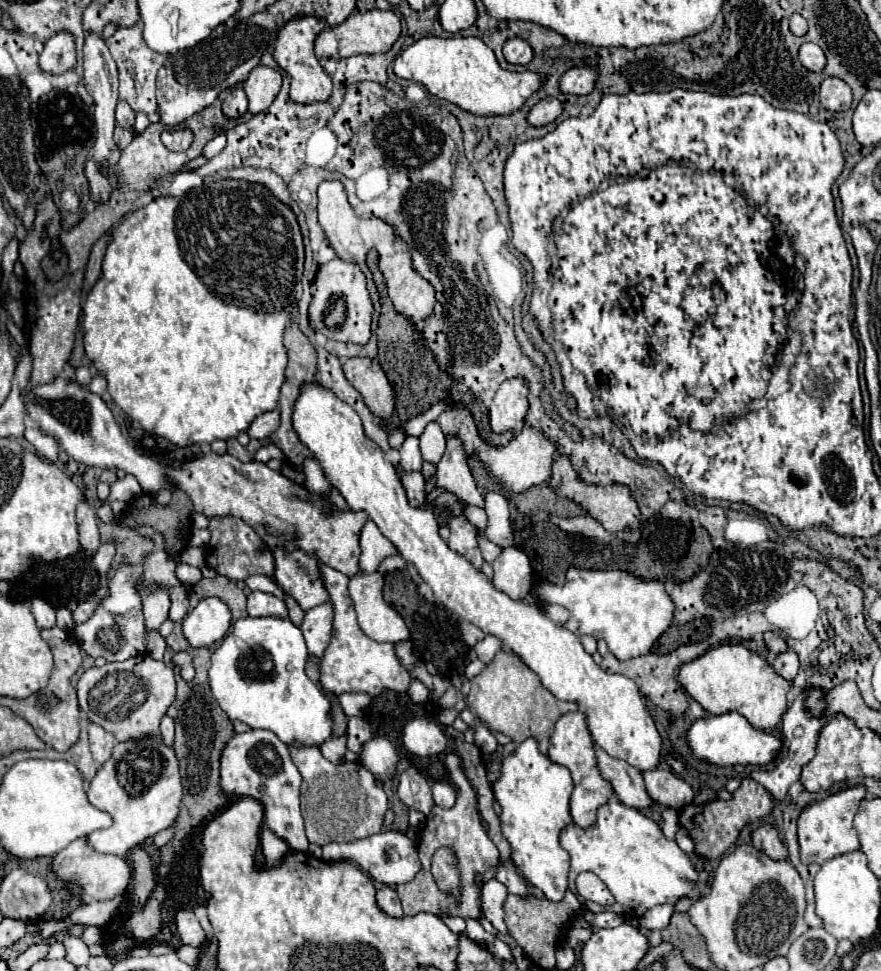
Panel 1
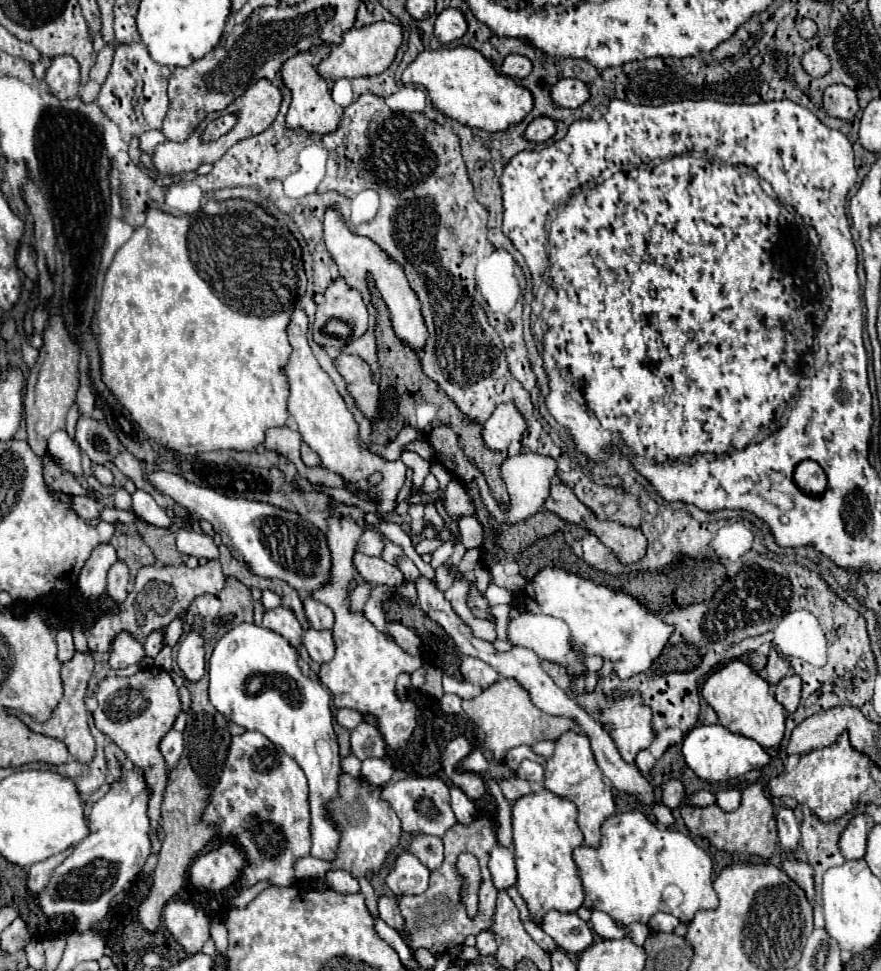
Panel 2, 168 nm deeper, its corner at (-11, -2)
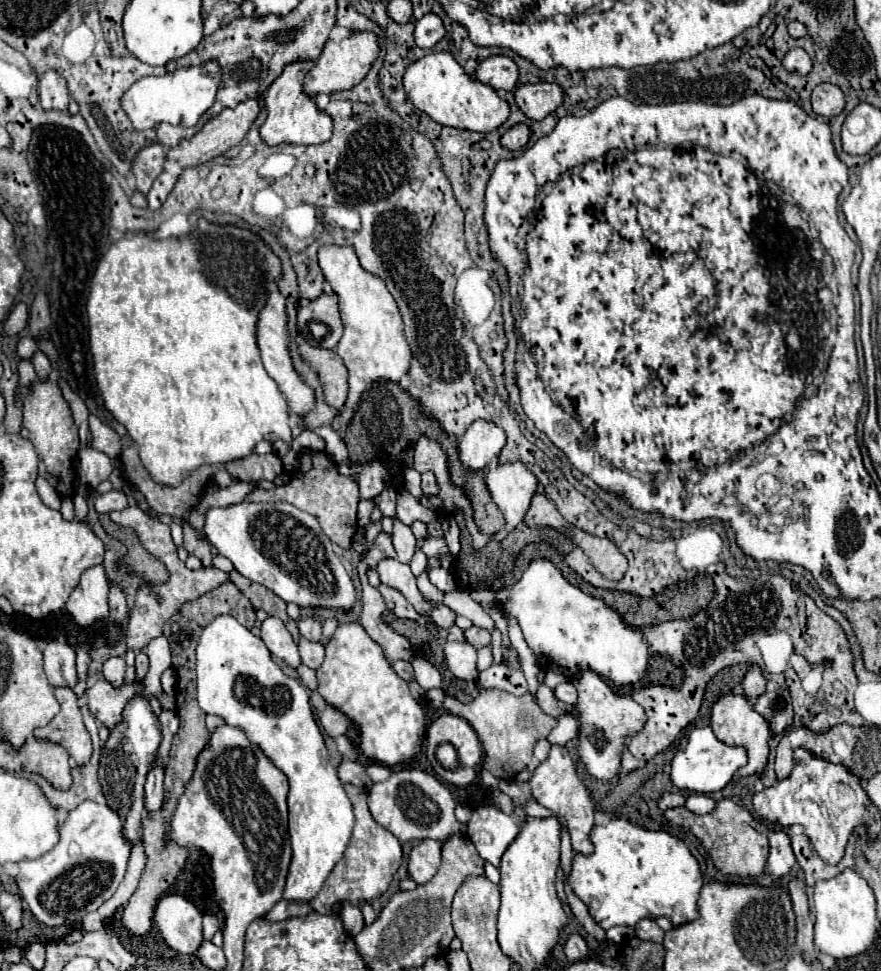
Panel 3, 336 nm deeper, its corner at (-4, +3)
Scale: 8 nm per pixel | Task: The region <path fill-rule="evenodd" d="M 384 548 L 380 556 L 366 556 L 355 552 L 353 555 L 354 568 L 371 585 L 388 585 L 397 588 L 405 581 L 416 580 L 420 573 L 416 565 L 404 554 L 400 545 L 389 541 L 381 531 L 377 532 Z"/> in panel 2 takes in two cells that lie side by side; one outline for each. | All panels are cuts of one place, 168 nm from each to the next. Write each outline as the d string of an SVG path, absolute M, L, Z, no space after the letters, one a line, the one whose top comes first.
M378 531L377 535L379 535L384 542L384 548L382 548L380 558L384 559L386 563L390 563L390 565L398 567L405 576L406 581L413 582L413 580L416 580L420 576L418 568L416 568L415 563L412 562L406 554L404 554L402 547L392 543L392 541L389 541L389 539L387 539L381 531Z
M355 552L353 565L365 582L371 583L373 586L388 585L396 589L406 581L398 567L386 563L380 556L366 556Z

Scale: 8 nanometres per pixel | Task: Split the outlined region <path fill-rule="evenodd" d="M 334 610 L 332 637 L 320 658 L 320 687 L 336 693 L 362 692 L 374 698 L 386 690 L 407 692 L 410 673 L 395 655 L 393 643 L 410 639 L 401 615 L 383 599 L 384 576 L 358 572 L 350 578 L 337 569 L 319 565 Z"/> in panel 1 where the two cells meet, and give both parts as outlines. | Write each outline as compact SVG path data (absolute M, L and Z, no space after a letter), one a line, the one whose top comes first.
M320 564L319 569L335 610L332 637L320 658L320 687L337 696L346 692L362 692L374 698L386 690L407 692L411 676L396 657L393 644L371 639L359 626L348 591L348 575L324 564Z
M358 572L351 576L348 591L353 600L359 626L365 635L377 642L398 643L410 639L410 631L401 615L383 599L384 576L374 573Z

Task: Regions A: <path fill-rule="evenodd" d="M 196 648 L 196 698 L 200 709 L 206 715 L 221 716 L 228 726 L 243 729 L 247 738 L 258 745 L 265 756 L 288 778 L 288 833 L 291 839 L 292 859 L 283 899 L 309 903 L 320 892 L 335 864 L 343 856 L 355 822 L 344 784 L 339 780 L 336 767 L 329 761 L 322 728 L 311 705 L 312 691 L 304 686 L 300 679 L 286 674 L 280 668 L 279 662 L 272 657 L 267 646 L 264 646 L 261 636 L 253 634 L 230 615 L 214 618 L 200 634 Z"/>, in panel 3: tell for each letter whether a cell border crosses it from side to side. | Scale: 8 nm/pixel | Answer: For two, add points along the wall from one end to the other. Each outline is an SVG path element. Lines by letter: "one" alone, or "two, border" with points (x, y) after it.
A: one

